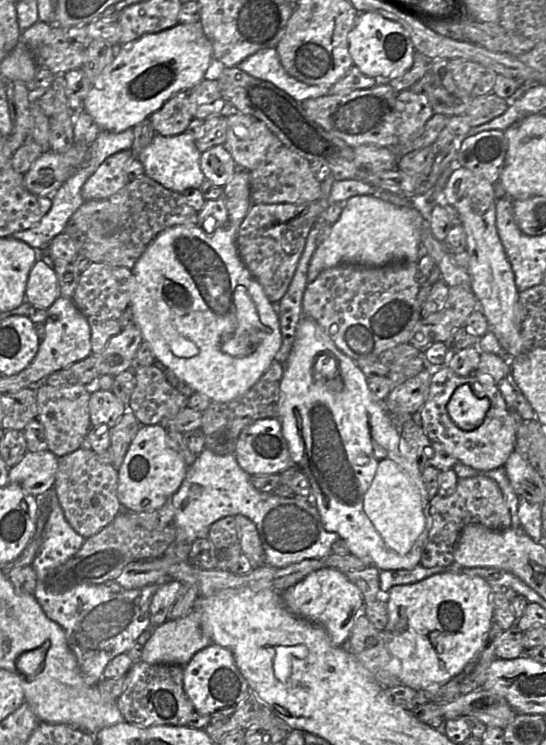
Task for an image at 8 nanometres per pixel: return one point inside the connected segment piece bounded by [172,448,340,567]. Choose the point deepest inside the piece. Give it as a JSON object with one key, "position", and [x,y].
{"position":[215,486]}

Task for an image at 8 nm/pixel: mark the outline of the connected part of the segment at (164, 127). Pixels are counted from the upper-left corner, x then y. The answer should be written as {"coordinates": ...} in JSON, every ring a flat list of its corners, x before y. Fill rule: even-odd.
{"coordinates":[[183,90,169,98,149,115,156,133,171,136,183,133,194,118,190,111,189,90]]}

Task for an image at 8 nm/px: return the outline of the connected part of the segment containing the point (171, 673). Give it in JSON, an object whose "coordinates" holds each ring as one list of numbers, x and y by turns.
{"coordinates":[[139,661,125,676,125,690,117,700,125,722,138,727,187,726,195,709,183,688,184,666]]}

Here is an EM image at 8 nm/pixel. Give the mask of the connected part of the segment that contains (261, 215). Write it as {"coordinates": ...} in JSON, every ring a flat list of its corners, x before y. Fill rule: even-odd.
{"coordinates":[[328,199,312,202,253,203,237,233,237,250,245,266,260,283,271,303,276,304,286,293,303,253,307,236,317,218,330,205]]}

